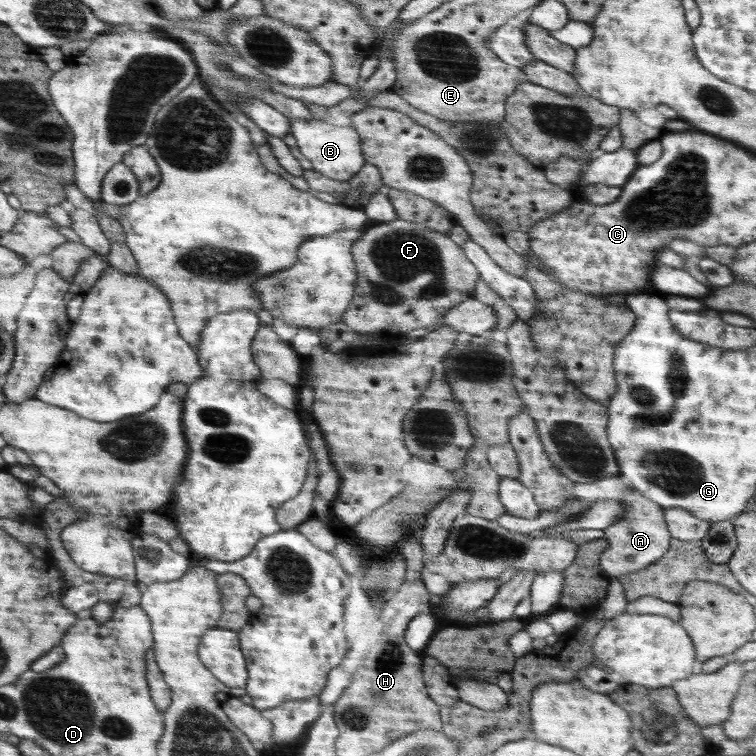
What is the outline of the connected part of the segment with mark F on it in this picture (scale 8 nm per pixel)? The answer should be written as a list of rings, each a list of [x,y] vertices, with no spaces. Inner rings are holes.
[[[398,218],[385,223],[373,223],[352,245],[352,257],[357,271],[357,284],[352,301],[341,321],[360,337],[382,332],[388,335],[396,332],[410,334],[410,330],[440,325],[442,316],[448,310],[473,298],[480,276],[476,265],[468,260],[462,247],[454,243],[448,235],[429,229],[423,224]]]

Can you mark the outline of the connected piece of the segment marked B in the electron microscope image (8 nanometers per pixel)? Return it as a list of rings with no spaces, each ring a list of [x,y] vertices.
[[[311,118],[290,119],[290,132],[299,145],[299,151],[312,163],[312,168],[326,178],[348,182],[364,166],[361,140],[350,127],[327,125],[323,120]]]

